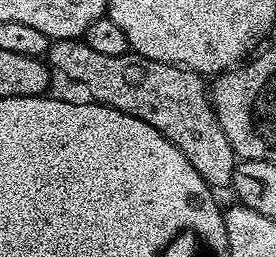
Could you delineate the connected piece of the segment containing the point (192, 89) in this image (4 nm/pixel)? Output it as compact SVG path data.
M55 39L47 50L47 63L54 72L62 71L69 79L74 79L81 87L90 91L92 98L106 107L114 107L131 117L139 117L139 121L147 121L151 129L159 129L167 141L175 145L191 162L191 167L203 177L203 181L214 189L228 188L233 181L233 171L237 158L219 125L217 115L213 111L204 80L196 72L188 72L183 67L172 67L159 61L145 59L136 53L126 53L119 57L107 57L104 53L95 53L81 39Z

